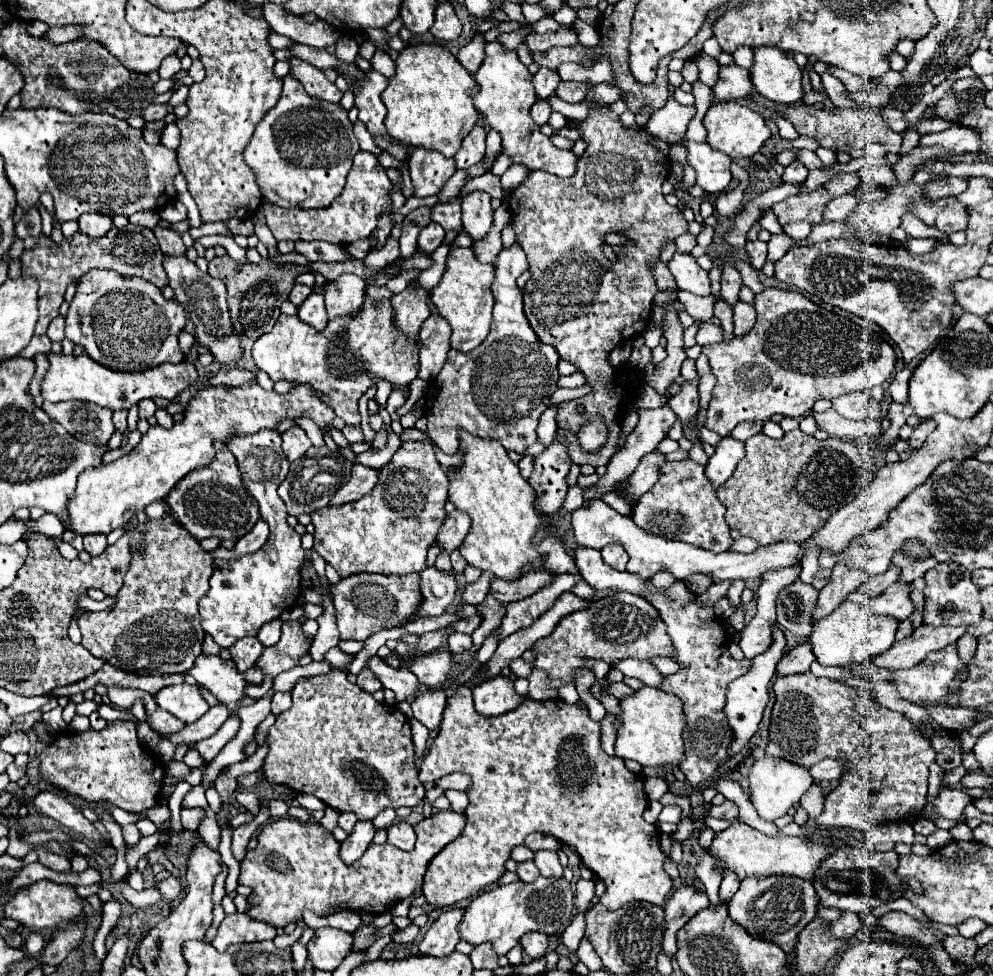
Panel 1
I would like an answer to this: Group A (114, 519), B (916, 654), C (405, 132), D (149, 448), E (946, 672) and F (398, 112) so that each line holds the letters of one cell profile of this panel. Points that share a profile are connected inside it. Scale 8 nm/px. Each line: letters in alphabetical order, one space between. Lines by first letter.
A D
B
C F
E

